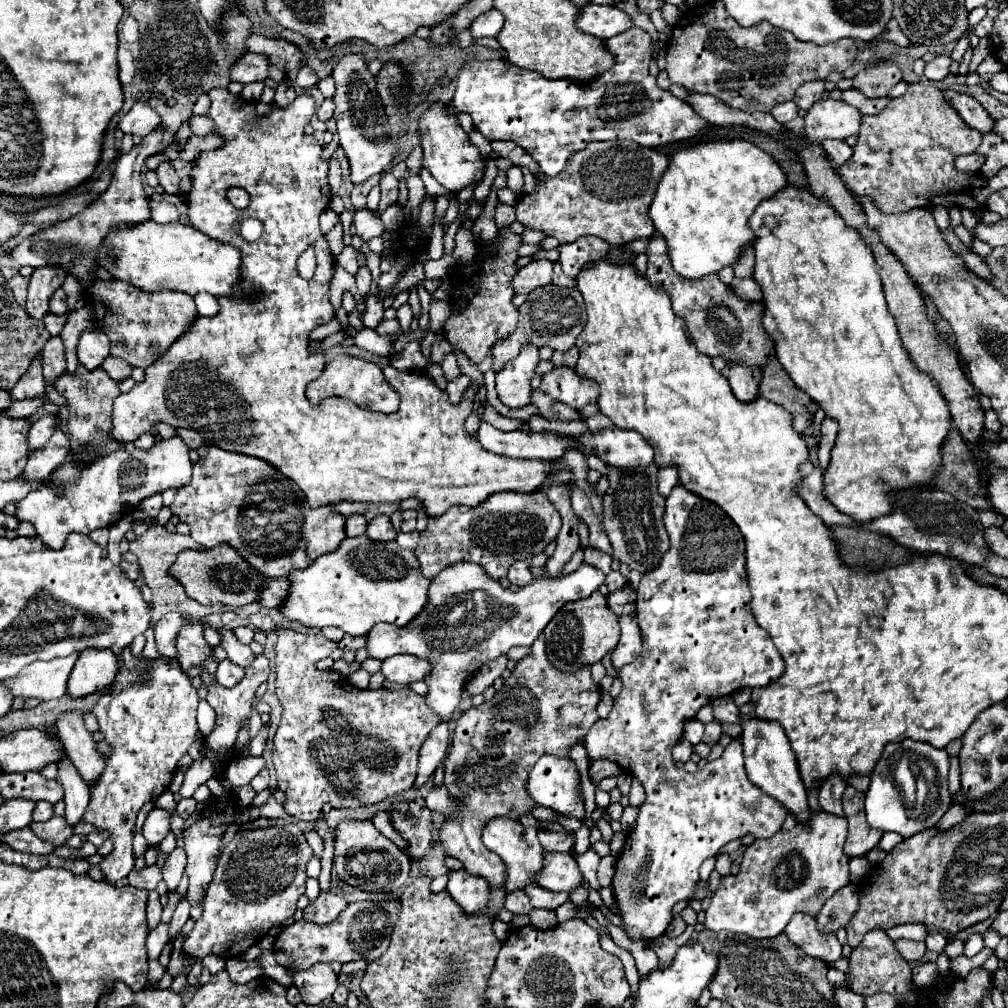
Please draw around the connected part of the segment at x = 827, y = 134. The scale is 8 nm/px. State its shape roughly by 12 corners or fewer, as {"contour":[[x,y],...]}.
{"contour":[[820,100],[806,114],[806,140],[858,134],[860,110]]}

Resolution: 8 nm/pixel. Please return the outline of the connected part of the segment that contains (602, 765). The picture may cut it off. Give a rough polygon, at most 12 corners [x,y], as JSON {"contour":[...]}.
{"contour":[[598,760],[588,770],[594,786],[606,776],[620,776],[616,762]]}

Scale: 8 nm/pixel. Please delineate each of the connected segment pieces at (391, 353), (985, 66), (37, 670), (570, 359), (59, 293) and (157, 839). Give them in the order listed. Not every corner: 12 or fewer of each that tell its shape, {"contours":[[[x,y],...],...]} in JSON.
{"contours":[[[340,328],[374,356],[394,358],[394,340],[376,330]],[[986,56],[978,66],[982,78],[992,78],[1004,66],[996,56]],[[78,652],[32,662],[12,680],[12,694],[56,700]],[[578,348],[568,352],[554,352],[552,362],[556,366],[576,366]],[[60,288],[50,300],[50,312],[64,316],[68,312],[66,292]],[[152,808],[142,834],[148,846],[156,846],[170,830],[170,816]]]}

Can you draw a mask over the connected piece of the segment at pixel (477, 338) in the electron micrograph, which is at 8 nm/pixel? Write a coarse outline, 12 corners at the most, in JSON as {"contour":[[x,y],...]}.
{"contour":[[498,230],[450,270],[446,340],[480,364],[518,324],[522,236]]}

